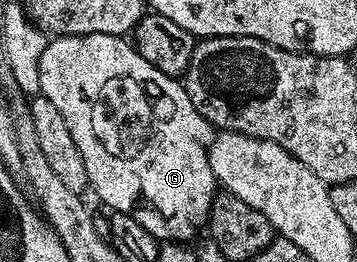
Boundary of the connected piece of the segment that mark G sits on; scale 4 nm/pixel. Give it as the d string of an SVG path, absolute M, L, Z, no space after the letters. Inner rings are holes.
M87 34L86 36L59 36L48 41L39 60L40 95L46 96L63 114L67 121L67 130L71 130L71 138L75 138L75 146L79 146L79 154L83 154L83 162L87 166L89 188L113 212L128 212L147 234L151 234L159 242L189 242L197 231L204 229L209 223L209 212L213 208L215 193L218 191L217 175L213 173L209 161L208 147L213 142L215 129L208 124L195 110L191 98L187 94L184 83L180 79L163 74L147 58L140 56L128 39L111 34Z

